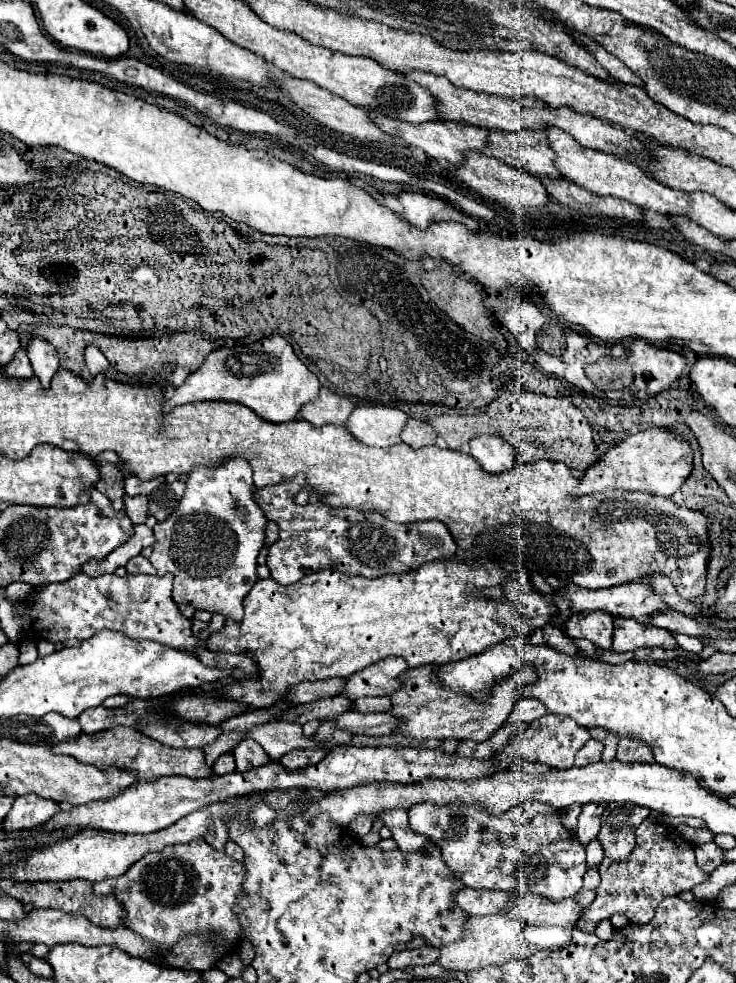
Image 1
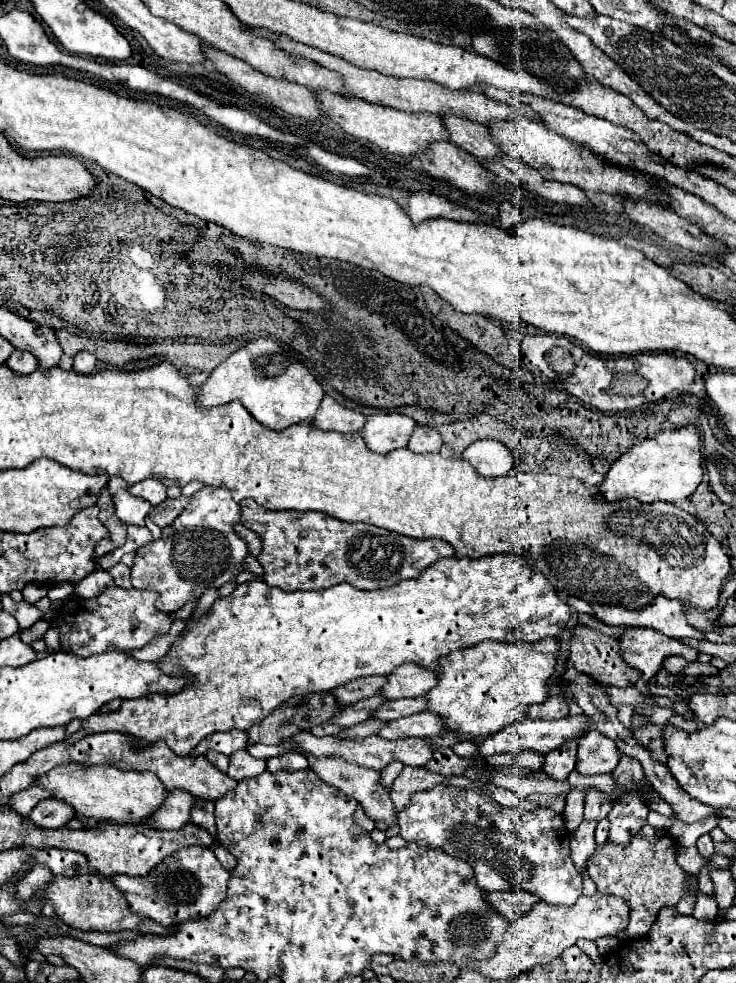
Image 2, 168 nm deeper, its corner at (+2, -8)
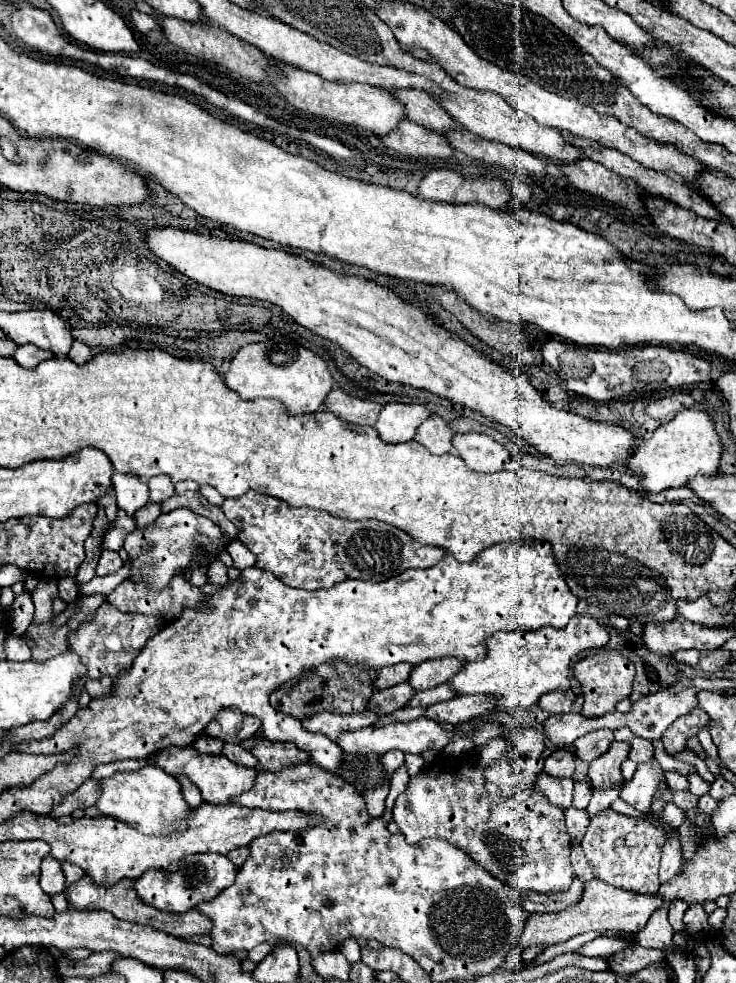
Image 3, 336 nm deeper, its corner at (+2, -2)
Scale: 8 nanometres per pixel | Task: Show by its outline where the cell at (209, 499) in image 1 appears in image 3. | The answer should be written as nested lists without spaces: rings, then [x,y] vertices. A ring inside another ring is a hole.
[[[175,509],[171,513],[161,513],[149,527],[131,531],[125,537],[123,547],[133,563],[131,579],[147,583],[151,589],[159,591],[171,581],[177,569],[189,573],[197,567],[209,567],[209,563],[217,559],[219,551],[225,549],[225,543],[221,529],[211,519],[195,515],[187,509]]]

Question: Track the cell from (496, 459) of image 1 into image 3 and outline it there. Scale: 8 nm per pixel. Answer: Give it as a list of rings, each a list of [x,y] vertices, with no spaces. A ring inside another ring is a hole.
[[[457,433],[453,447],[459,451],[469,469],[481,473],[493,473],[503,469],[509,459],[509,451],[489,435],[481,433]]]

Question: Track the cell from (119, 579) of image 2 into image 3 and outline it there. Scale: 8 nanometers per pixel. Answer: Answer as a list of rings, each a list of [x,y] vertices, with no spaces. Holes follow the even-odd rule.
[[[101,547],[101,557],[99,557],[99,563],[97,563],[97,575],[99,577],[115,573],[117,569],[121,569],[121,565],[123,565],[123,559],[119,557],[117,551],[109,551],[109,549]]]

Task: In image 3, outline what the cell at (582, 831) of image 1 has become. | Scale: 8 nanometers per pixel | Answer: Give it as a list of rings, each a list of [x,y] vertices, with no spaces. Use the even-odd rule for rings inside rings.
[[[613,741],[609,751],[589,765],[589,779],[593,789],[607,791],[607,787],[615,787],[617,783],[623,781],[621,763],[627,759],[629,749],[631,749],[629,741]]]

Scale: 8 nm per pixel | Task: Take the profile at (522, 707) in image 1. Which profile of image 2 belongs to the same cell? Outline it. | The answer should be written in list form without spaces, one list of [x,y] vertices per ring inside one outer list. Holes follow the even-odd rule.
[[[549,697],[545,703],[531,705],[527,709],[529,719],[563,719],[567,713],[567,701],[559,701],[559,697]]]

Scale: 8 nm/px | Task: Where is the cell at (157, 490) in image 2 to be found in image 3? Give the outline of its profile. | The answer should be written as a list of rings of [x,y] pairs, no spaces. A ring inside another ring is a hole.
[[[157,475],[157,477],[151,477],[147,481],[149,485],[149,495],[151,495],[151,501],[157,501],[157,503],[163,503],[167,501],[169,497],[175,495],[175,487],[173,487],[173,481],[167,477],[167,475]]]

